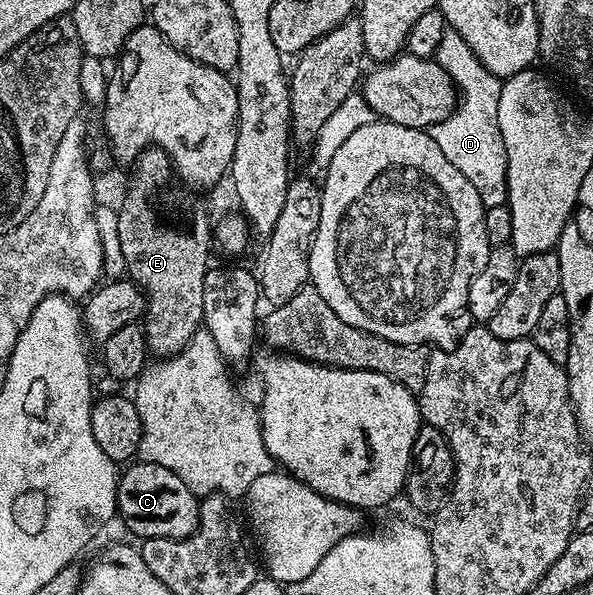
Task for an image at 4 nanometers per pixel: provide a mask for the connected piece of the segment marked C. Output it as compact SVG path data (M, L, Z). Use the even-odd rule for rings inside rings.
M133 461L123 467L116 483L116 509L119 521L124 521L124 526L132 534L137 534L137 539L146 538L185 538L190 536L198 528L202 511L200 511L201 499L170 468L162 468L162 464L153 462Z

